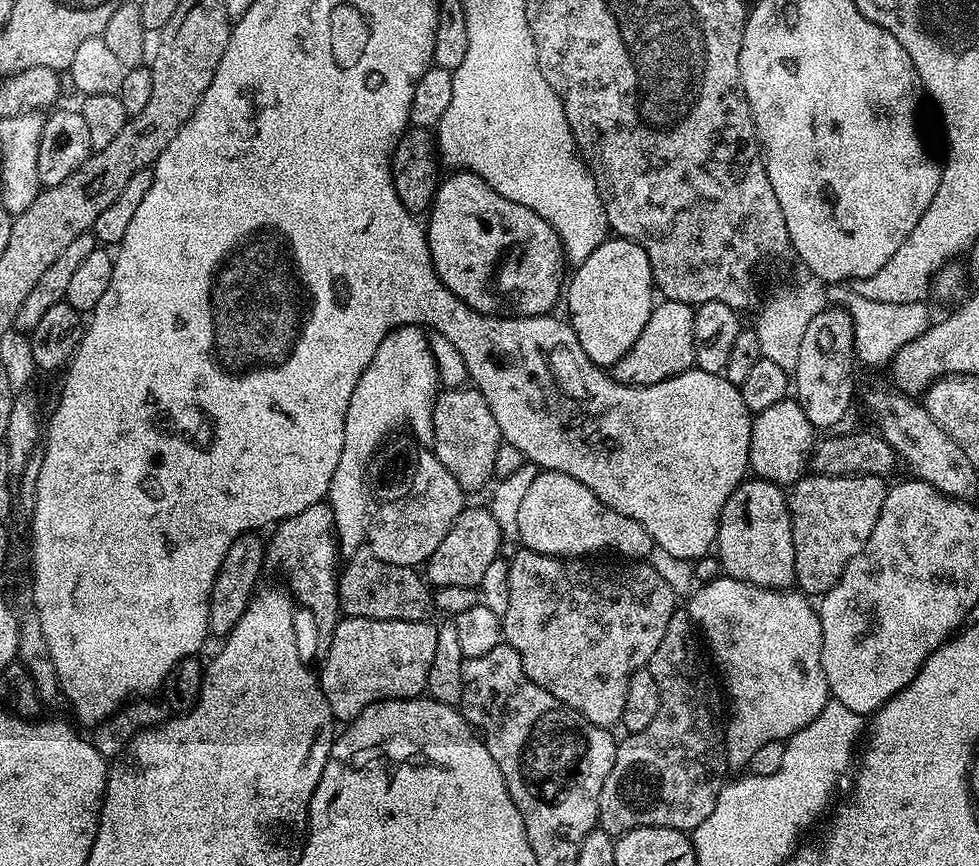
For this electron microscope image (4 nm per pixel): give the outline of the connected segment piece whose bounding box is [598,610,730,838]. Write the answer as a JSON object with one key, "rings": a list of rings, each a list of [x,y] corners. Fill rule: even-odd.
{"rings":[[[677,610],[670,618],[670,626],[666,626],[662,642],[658,642],[658,650],[654,650],[646,665],[650,674],[654,674],[654,682],[658,682],[658,714],[646,730],[625,735],[625,740],[619,741],[614,766],[610,774],[606,774],[606,782],[602,782],[598,824],[614,838],[635,828],[697,828],[706,822],[706,818],[710,818],[710,810],[714,810],[718,802],[718,794],[726,783],[724,775],[730,772],[728,759],[724,757],[726,700],[717,673],[703,651],[705,649],[692,622],[692,615],[687,610]]]}

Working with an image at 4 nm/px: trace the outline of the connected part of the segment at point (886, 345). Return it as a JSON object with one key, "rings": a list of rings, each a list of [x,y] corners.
{"rings":[[[844,282],[831,283],[826,290],[827,299],[832,303],[844,304],[851,320],[850,331],[855,336],[857,359],[864,365],[889,365],[898,350],[907,342],[917,340],[932,323],[932,317],[925,301],[918,303],[873,302],[863,298]]]}

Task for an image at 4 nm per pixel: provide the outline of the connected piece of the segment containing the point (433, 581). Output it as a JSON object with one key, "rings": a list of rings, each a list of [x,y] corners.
{"rings":[[[465,507],[464,511],[458,514],[454,526],[450,526],[446,538],[442,538],[432,559],[427,561],[427,583],[436,590],[448,586],[479,589],[486,569],[490,567],[490,562],[494,562],[501,555],[500,543],[502,543],[500,527],[494,520],[491,510],[487,507]]]}

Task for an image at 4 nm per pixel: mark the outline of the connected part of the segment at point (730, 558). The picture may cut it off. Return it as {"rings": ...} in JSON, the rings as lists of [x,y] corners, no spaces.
{"rings":[[[745,479],[730,498],[726,498],[726,506],[722,506],[714,548],[719,555],[721,569],[735,580],[759,588],[791,589],[796,582],[794,534],[785,489],[768,480]]]}

